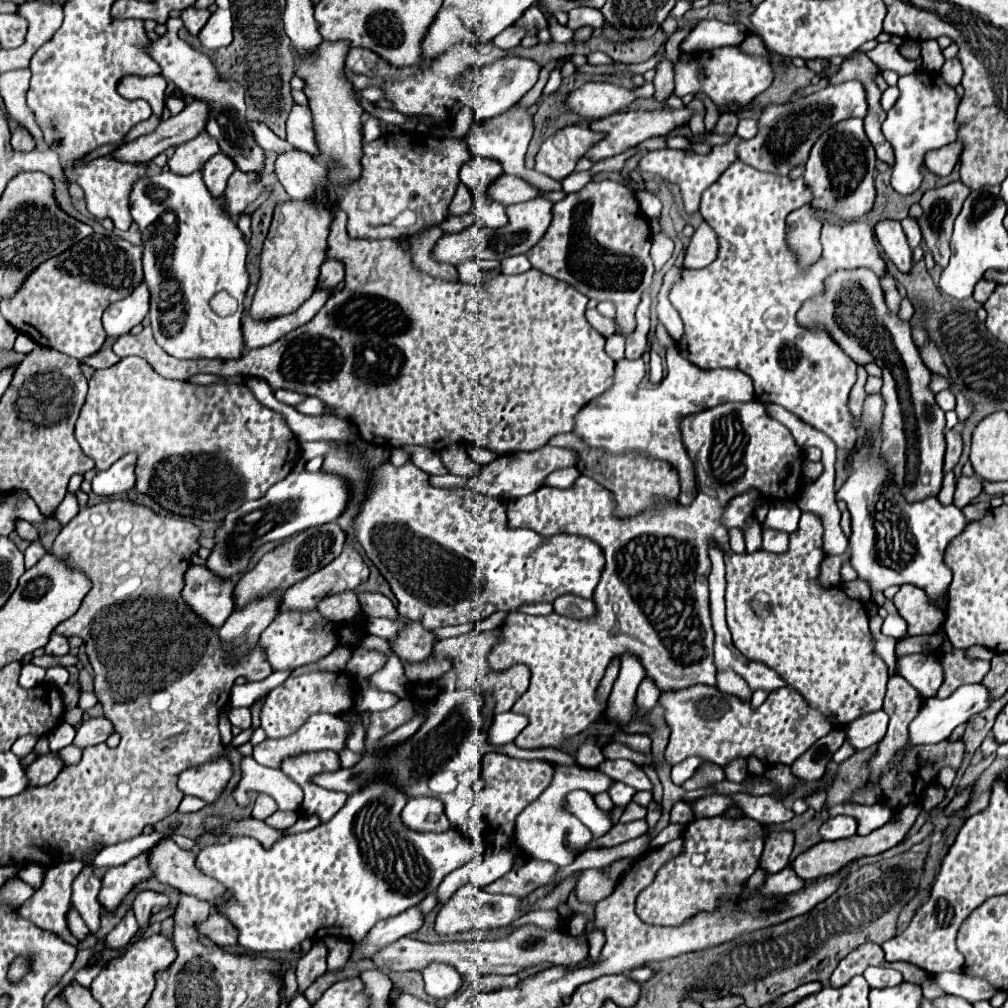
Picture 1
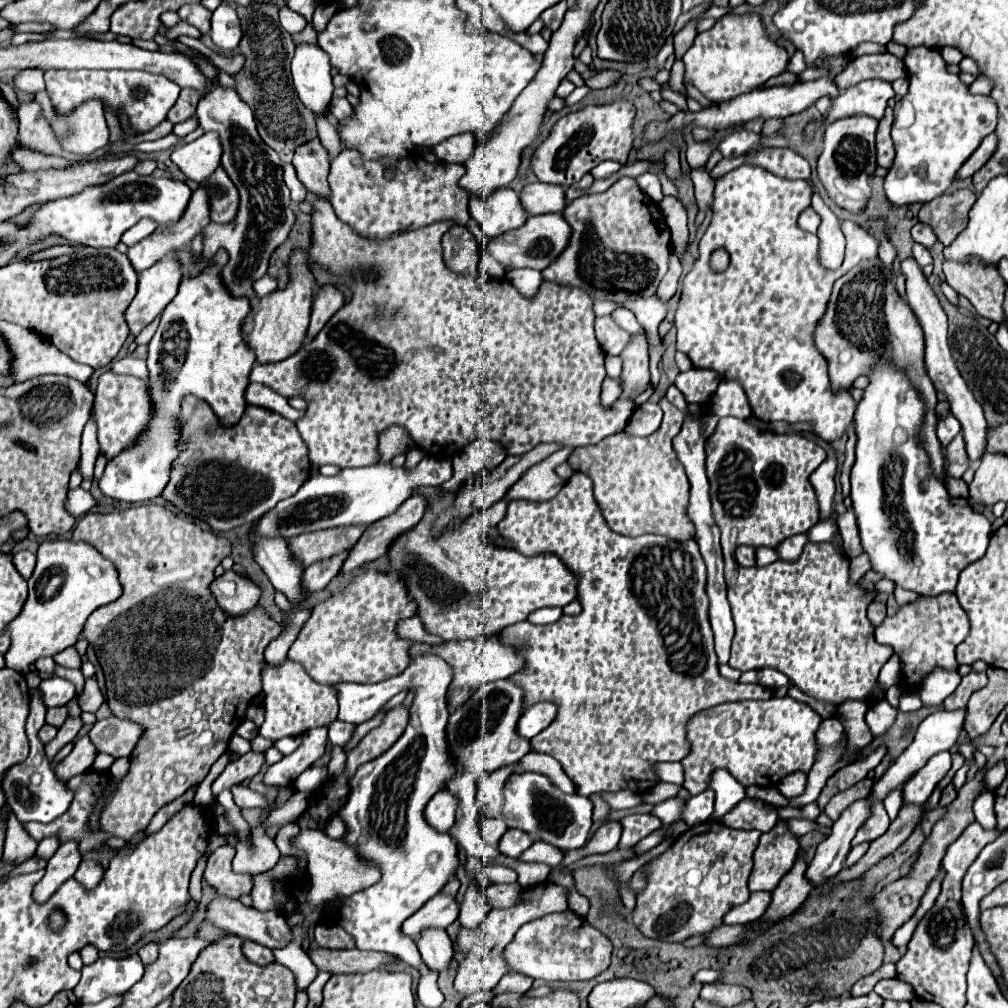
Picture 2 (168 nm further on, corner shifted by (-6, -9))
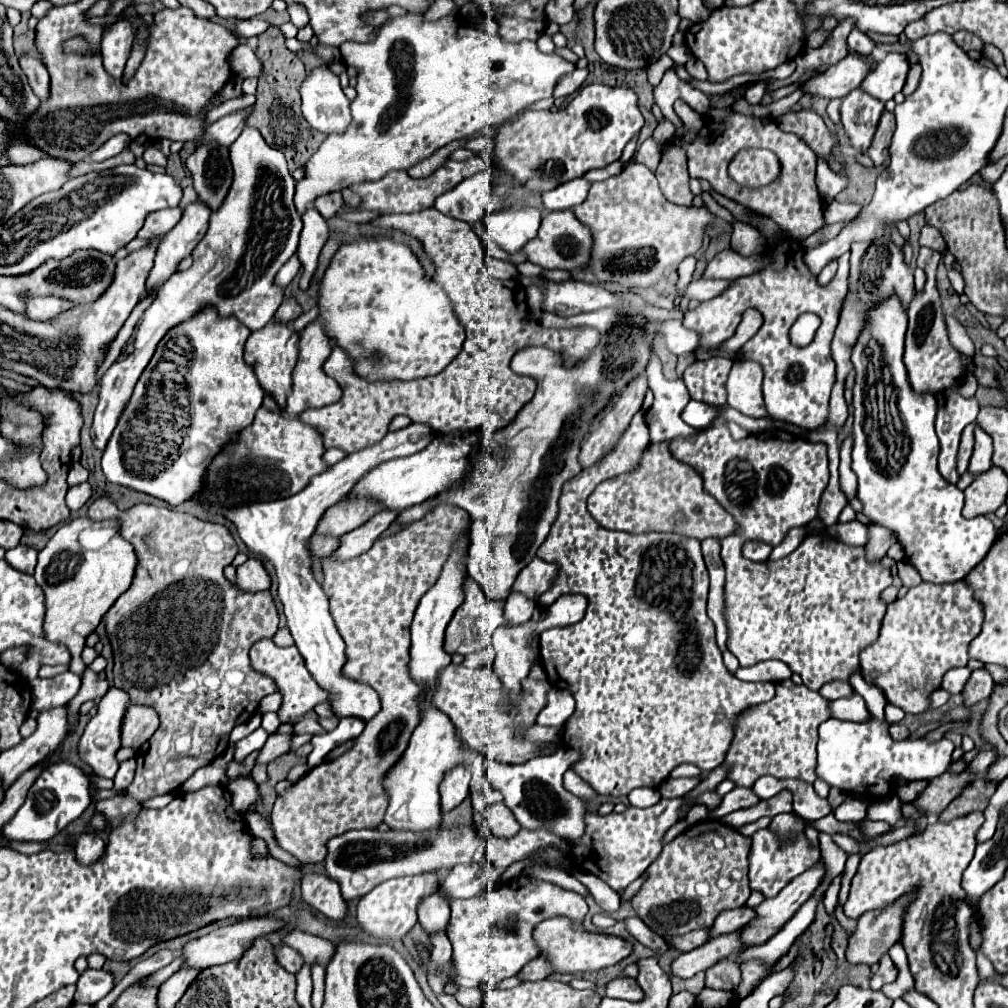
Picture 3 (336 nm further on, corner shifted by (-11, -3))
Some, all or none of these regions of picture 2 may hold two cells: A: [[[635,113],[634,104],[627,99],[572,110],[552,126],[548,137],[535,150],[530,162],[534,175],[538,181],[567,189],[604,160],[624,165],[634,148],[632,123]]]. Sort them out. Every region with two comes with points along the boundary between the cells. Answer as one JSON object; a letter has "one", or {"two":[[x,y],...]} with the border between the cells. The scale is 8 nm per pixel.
{"A":"one"}

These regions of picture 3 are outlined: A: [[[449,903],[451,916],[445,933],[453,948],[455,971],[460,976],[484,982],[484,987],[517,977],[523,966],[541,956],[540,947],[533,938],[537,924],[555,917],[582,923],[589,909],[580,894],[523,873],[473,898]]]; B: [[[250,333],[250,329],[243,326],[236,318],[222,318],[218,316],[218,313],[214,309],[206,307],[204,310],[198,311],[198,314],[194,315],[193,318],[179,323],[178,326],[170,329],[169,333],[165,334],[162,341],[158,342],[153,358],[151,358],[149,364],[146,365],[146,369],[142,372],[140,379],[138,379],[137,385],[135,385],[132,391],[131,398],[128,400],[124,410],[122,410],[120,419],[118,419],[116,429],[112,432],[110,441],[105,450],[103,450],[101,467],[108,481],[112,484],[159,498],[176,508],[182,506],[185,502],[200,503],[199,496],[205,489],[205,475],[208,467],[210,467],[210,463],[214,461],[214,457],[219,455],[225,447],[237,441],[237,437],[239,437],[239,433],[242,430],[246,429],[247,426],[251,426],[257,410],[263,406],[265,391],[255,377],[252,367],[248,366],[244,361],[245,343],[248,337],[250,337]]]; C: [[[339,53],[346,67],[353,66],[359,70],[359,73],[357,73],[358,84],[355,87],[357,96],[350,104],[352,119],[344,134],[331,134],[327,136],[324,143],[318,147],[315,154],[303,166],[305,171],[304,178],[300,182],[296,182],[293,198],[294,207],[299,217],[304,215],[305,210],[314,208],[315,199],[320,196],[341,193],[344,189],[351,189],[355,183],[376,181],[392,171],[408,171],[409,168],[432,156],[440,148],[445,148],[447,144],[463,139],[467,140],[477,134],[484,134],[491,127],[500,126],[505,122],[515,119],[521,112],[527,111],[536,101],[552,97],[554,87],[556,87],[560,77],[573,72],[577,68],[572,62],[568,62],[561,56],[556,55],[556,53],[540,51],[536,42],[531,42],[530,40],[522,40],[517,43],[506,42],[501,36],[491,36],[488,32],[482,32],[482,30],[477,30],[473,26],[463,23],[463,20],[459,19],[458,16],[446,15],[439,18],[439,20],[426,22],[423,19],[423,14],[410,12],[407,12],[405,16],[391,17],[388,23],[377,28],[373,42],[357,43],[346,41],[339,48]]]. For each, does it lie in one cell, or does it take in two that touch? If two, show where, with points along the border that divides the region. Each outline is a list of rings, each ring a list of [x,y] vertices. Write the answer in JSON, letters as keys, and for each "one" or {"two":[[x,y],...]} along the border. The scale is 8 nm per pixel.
{"A":"one","B":"one","C":"one"}

